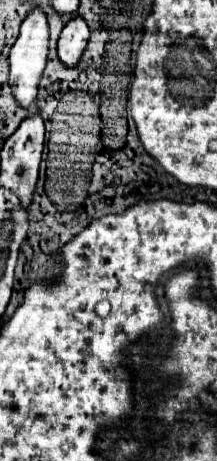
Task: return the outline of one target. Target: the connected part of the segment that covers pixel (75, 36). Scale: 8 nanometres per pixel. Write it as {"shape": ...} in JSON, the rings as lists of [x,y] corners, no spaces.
{"shape":[[[76,16],[64,26],[62,36],[58,40],[58,58],[66,68],[74,68],[80,62],[84,48],[88,44],[88,36],[90,30],[80,16]]]}

